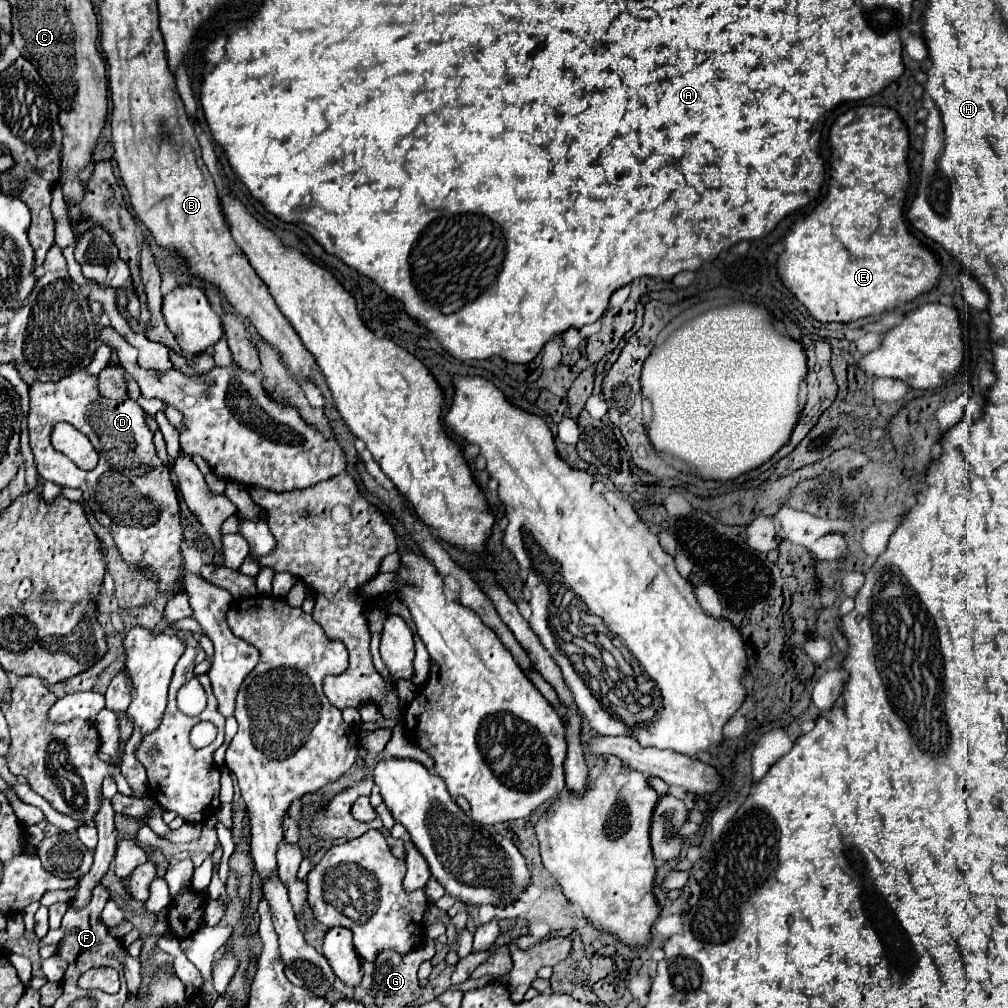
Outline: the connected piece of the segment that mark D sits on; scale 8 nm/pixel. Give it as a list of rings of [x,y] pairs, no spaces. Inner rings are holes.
[[[78,370],[58,382],[32,384],[28,430],[38,474],[54,484],[82,490],[84,502],[94,512],[94,518],[110,530],[122,560],[132,568],[150,568],[156,572],[160,594],[184,592],[184,532],[178,514],[178,494],[170,480],[170,470],[156,454],[146,412],[134,400],[116,402],[100,396],[98,378],[86,370]],[[56,422],[68,422],[90,438],[100,456],[94,472],[80,470],[72,460],[54,450],[50,434]],[[106,472],[124,476],[102,478]],[[118,508],[122,508],[122,514],[114,520],[110,512],[118,512]]]

